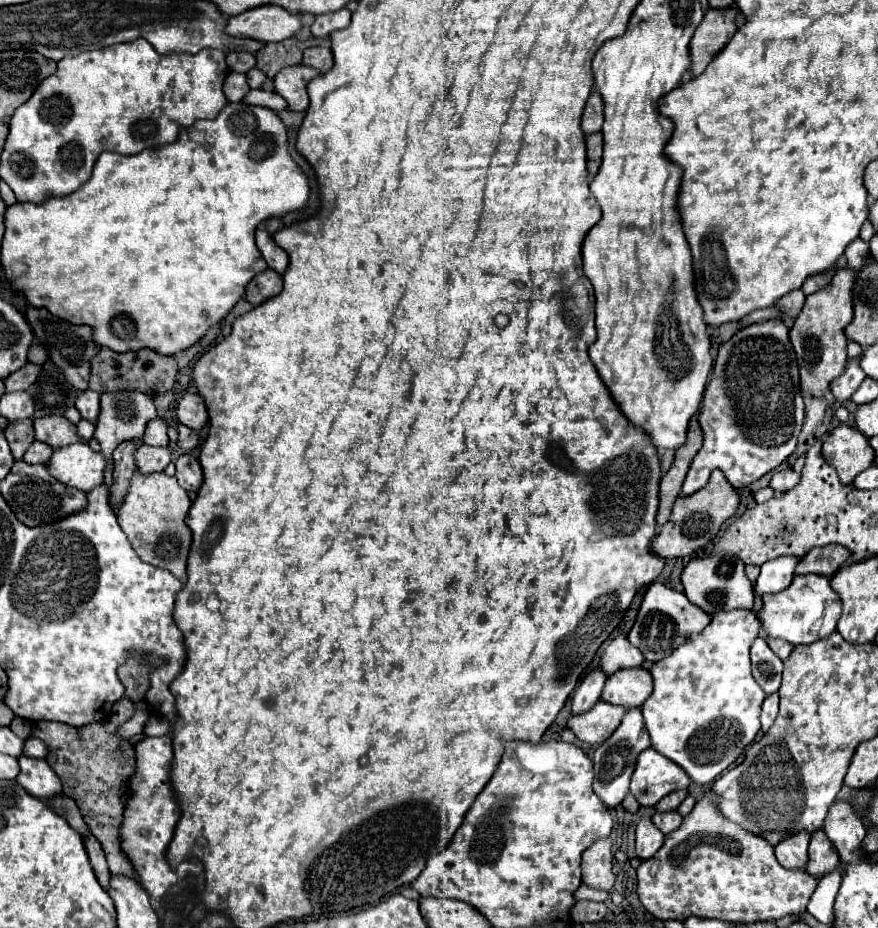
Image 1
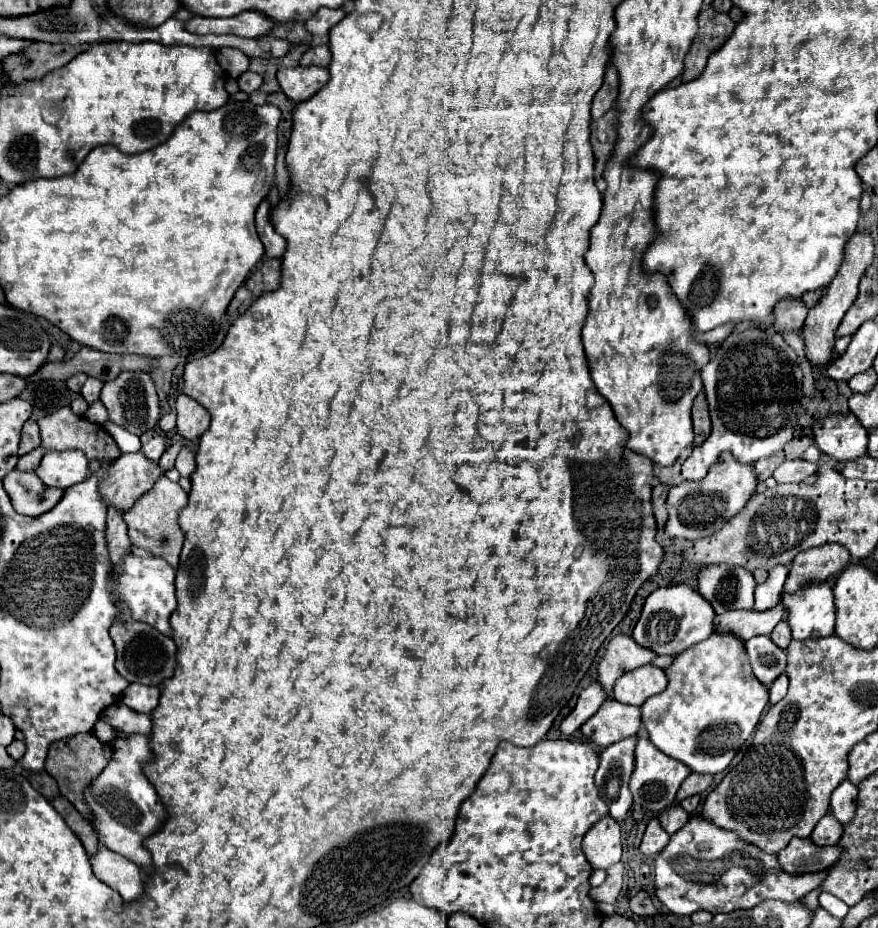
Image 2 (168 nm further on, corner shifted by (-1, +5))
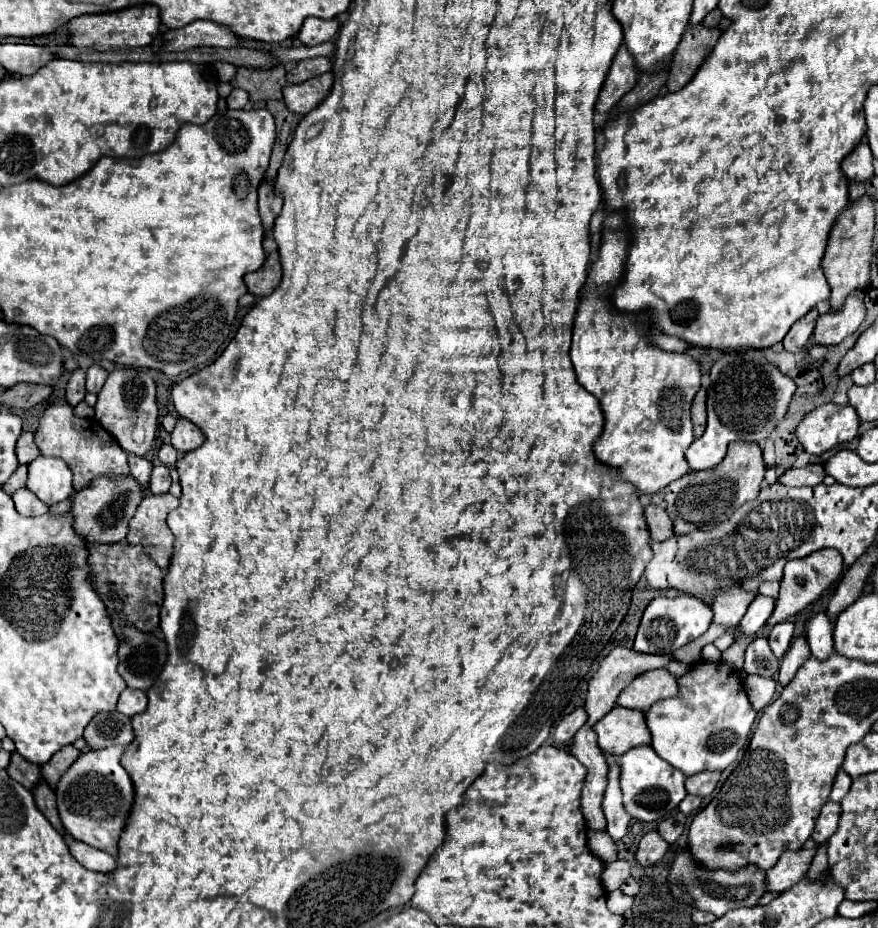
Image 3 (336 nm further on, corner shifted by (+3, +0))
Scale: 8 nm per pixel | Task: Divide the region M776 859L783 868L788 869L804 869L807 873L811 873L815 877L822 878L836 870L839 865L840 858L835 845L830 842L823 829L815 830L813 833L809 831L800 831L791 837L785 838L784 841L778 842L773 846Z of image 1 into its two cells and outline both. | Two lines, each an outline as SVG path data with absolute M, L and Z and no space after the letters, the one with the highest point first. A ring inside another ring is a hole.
M823 829L815 830L811 833L808 847L808 860L804 870L815 877L822 878L836 870L840 858L835 845L830 842Z
M800 831L773 846L776 859L783 868L804 869L811 839L809 831Z

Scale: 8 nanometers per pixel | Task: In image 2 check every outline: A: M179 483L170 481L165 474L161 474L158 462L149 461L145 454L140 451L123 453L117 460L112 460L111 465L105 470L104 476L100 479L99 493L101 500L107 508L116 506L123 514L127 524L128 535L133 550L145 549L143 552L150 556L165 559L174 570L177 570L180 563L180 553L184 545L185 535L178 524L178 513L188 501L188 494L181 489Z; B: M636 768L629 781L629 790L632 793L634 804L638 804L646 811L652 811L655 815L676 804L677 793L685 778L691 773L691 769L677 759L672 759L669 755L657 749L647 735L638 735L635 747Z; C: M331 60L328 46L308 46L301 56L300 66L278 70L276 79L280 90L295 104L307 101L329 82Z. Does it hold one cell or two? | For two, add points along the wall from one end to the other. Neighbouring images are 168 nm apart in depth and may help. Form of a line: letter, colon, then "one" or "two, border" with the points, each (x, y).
A: two, border (162, 474), (143, 494), (123, 514)
B: one
C: two, border (300, 66), (317, 65), (327, 68)

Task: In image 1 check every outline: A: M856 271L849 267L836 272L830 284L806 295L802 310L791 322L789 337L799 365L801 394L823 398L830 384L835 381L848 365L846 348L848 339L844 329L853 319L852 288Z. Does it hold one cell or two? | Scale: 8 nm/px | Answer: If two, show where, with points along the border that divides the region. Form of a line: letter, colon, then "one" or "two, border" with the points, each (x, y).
A: one

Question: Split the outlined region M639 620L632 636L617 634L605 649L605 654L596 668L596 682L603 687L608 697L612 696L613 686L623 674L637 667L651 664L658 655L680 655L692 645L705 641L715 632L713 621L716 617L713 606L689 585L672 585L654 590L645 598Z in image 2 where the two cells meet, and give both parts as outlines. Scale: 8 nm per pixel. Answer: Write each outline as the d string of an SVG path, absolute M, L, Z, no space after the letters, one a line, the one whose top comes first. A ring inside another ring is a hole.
M672 585L654 590L645 598L639 620L632 638L641 647L661 656L680 655L692 645L705 641L715 632L713 621L716 617L713 606L689 585Z
M617 634L609 641L603 658L596 665L596 682L611 697L617 679L637 667L651 664L656 657L654 651L638 645L632 636Z

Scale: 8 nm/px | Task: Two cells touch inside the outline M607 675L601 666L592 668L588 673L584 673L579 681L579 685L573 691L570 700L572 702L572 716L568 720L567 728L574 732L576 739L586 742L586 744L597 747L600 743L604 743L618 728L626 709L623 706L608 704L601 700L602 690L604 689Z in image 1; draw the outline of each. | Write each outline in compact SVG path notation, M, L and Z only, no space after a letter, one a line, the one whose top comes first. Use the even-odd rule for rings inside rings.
M601 666L592 668L588 673L584 673L579 681L579 685L573 691L570 700L572 702L572 715L587 713L601 700L602 690L604 689L607 675Z
M599 700L587 713L573 714L567 728L574 732L576 739L597 747L604 743L618 728L626 709Z

